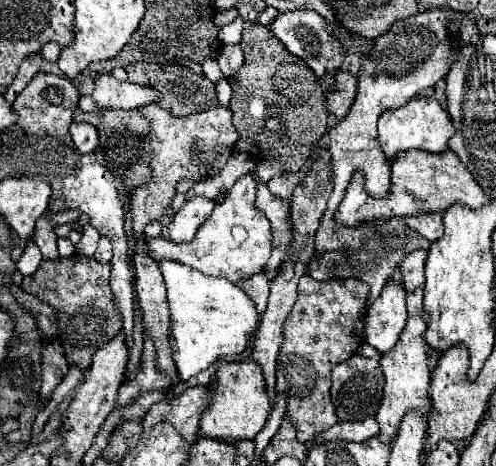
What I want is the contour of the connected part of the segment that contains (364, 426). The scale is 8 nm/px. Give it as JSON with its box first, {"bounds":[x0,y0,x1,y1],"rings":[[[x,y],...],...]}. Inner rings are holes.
{"bounds":[319,416,379,442],"rings":[[[369,416],[367,420],[359,420],[359,422],[339,422],[327,432],[319,434],[319,440],[327,442],[331,438],[343,438],[343,440],[353,440],[353,442],[365,442],[377,434],[379,434],[379,424],[375,416]]]}

